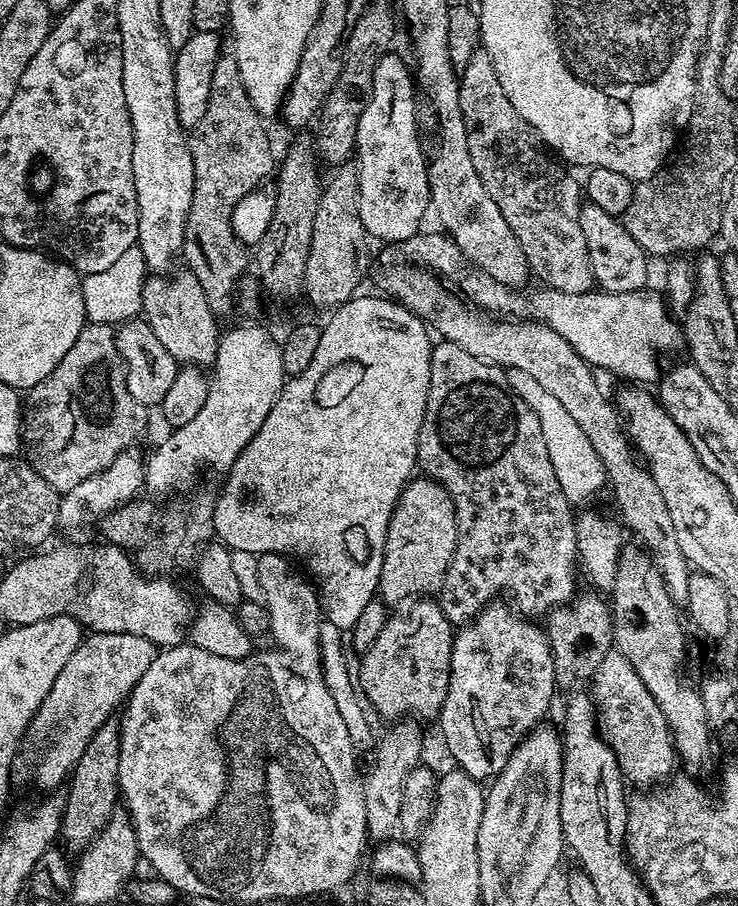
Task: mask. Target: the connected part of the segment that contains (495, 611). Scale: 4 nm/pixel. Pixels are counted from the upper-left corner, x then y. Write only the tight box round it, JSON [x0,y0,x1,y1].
[438,602,558,781]

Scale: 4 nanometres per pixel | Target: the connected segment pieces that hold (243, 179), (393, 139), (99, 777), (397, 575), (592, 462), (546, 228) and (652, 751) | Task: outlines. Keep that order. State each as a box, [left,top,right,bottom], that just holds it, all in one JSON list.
[[182,54,274,318],[354,55,430,242],[60,718,120,850],[378,474,456,606],[507,368,605,506],[458,47,596,294],[590,651,678,786]]

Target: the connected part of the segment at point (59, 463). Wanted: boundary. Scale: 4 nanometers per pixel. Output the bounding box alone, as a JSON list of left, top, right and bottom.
[22,323,148,494]

